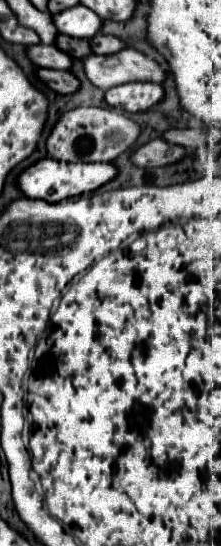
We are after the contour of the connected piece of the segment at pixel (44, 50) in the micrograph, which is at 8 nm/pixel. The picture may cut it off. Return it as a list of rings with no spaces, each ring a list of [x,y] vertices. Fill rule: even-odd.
[[[31,45],[29,47],[29,59],[43,69],[63,69],[69,71],[73,67],[71,55],[65,55],[65,51],[57,49],[55,45]]]

